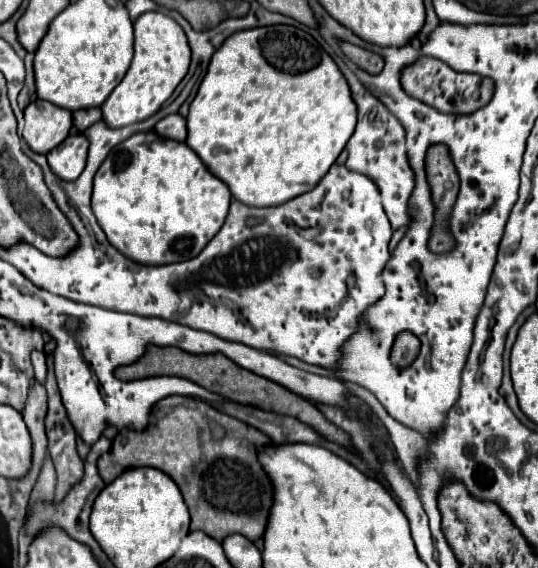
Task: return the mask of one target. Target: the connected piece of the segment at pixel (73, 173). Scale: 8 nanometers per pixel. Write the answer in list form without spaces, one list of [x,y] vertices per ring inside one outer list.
[[[73,134],[63,140],[61,146],[53,148],[53,152],[47,154],[47,162],[51,170],[67,182],[73,182],[79,178],[79,174],[85,168],[87,160],[87,138],[83,134]]]

